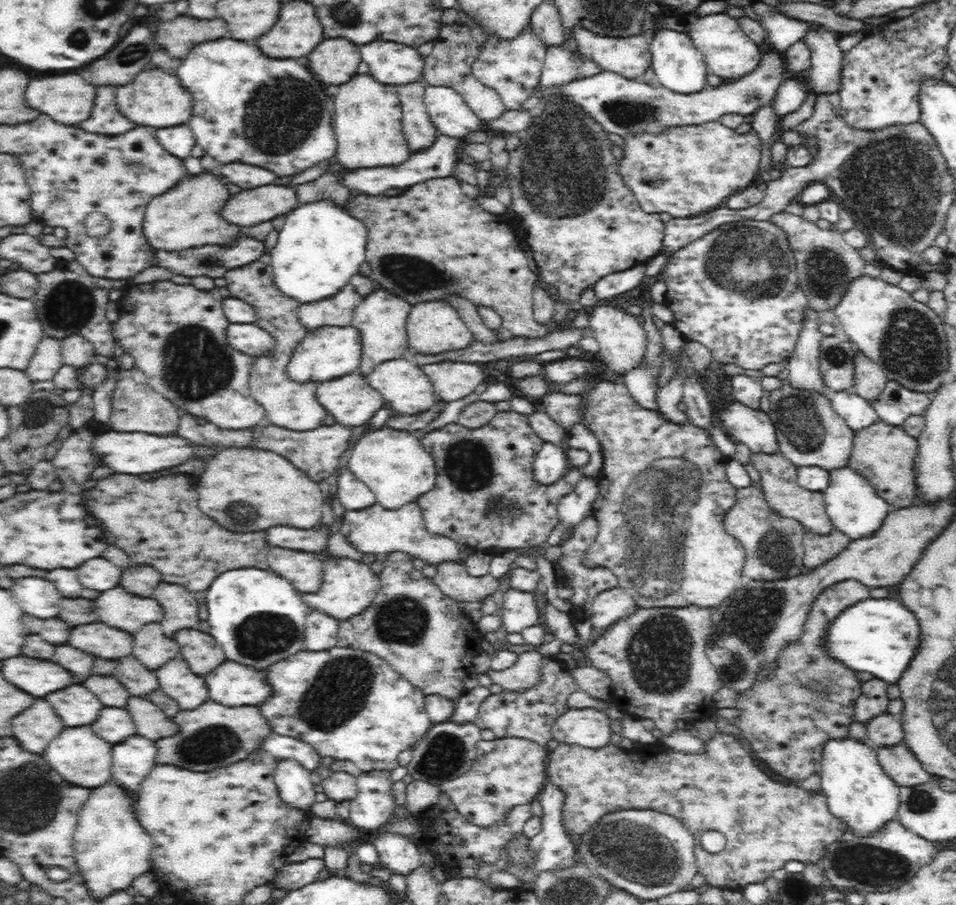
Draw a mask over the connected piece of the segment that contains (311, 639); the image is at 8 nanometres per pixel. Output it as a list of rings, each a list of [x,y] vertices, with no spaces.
[[[310,611],[303,634],[306,652],[322,652],[338,647],[339,623],[318,612]]]

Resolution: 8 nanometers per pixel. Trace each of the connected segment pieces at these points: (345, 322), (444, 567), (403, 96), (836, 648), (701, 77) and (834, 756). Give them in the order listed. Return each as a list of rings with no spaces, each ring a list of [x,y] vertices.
[[[347,284],[338,296],[325,303],[306,304],[298,311],[298,322],[306,332],[314,332],[322,327],[350,327],[356,308],[363,298],[357,294],[354,286]]]
[[[462,562],[442,563],[432,582],[448,599],[458,604],[483,601],[488,595],[494,595],[498,588],[498,580],[492,575],[471,576]]]
[[[421,80],[396,84],[396,90],[401,102],[402,126],[409,140],[411,152],[426,148],[439,132],[433,123],[424,102],[427,83]]]
[[[870,597],[844,608],[822,632],[822,646],[829,660],[857,672],[868,672],[874,677],[895,685],[909,667],[918,649],[918,621],[895,599]]]
[[[660,28],[649,39],[649,51],[657,85],[680,94],[695,93],[705,87],[707,72],[704,55],[697,49],[689,34],[674,28]]]
[[[849,733],[831,735],[823,741],[821,751],[821,788],[828,796],[829,808],[836,816],[848,820],[855,834],[868,832],[897,818],[901,807],[901,787],[886,775],[871,742]]]

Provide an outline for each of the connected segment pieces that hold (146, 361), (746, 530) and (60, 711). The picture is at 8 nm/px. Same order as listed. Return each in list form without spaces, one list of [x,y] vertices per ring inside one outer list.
[[[171,280],[135,285],[128,292],[127,304],[119,306],[120,315],[113,323],[113,335],[134,358],[135,367],[146,373],[152,388],[170,400],[180,413],[200,416],[220,429],[241,431],[267,423],[266,411],[253,399],[249,389],[255,359],[229,343],[231,322],[225,313],[225,302],[218,288],[203,291]]]
[[[758,486],[737,490],[733,504],[724,512],[723,525],[726,532],[738,539],[746,552],[744,574],[752,580],[776,580],[800,574],[806,570],[803,565],[803,537],[806,528],[796,519],[780,516],[766,502]]]
[[[72,684],[68,688],[62,688],[58,692],[52,692],[44,696],[44,700],[52,706],[54,714],[62,720],[64,726],[82,726],[92,724],[98,718],[98,712],[102,704],[98,698],[86,690],[84,686]]]

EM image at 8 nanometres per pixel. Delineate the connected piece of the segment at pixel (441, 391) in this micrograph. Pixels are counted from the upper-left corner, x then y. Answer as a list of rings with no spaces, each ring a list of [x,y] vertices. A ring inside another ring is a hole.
[[[441,360],[439,363],[421,365],[421,369],[432,382],[437,402],[464,400],[484,382],[482,366],[476,363],[463,363]]]

